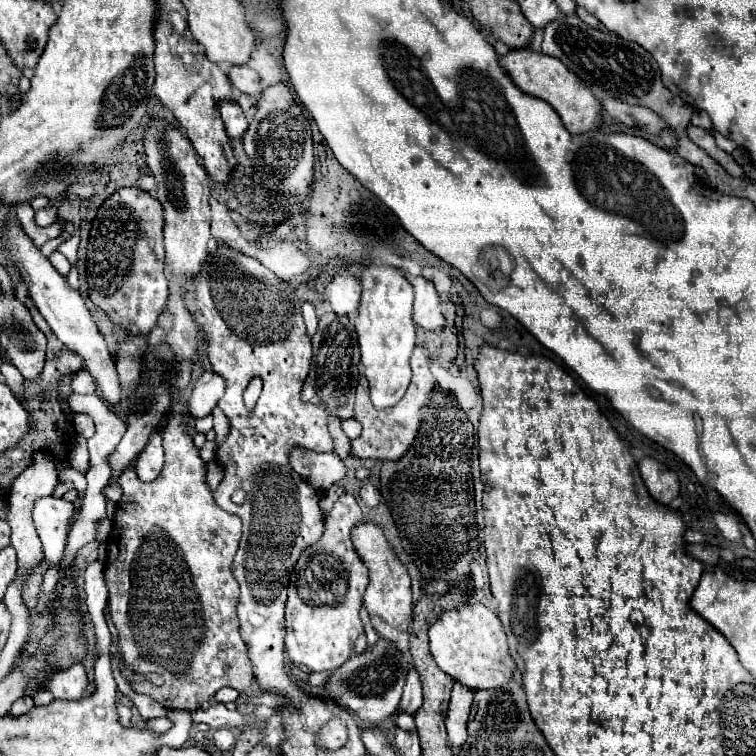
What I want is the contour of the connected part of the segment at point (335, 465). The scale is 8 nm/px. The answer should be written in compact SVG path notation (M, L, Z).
M293 447L289 453L289 463L293 471L297 471L317 491L323 491L329 485L341 481L347 471L337 455L305 451L303 447Z

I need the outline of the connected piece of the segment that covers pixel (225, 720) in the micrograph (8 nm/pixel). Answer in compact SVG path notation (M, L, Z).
M215 705L215 707L209 707L207 711L203 709L197 709L191 713L191 719L193 723L207 723L211 729L221 729L221 727L237 727L241 731L247 729L247 719L243 717L243 713L239 713L237 709L229 711L225 705Z

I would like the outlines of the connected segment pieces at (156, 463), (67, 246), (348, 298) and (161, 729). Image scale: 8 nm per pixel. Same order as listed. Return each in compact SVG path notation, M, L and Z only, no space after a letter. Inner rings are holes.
M155 431L151 435L151 441L147 443L147 447L141 451L141 455L137 457L135 469L141 481L153 481L159 471L163 467L163 447L161 447L161 433Z
M75 231L73 237L69 237L65 243L59 245L59 251L69 259L71 265L77 263L77 245L79 245L79 231Z
M351 269L337 271L331 279L331 283L327 285L327 289L329 289L331 309L337 315L347 315L347 317L357 315L357 307L361 301L361 283L353 275Z
M157 717L157 719L149 719L149 721L145 721L147 723L147 729L151 729L151 731L155 731L155 733L167 733L169 729L171 729L171 721L167 719L167 717Z

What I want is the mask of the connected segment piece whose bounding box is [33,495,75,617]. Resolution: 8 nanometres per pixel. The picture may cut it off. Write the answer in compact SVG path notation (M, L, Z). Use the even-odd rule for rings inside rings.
M41 497L33 505L33 521L37 527L37 533L41 537L43 549L45 549L45 561L47 569L43 573L41 593L37 597L37 617L43 615L49 595L53 593L57 579L59 579L59 559L63 557L65 539L69 531L69 517L73 513L75 505L57 497Z

